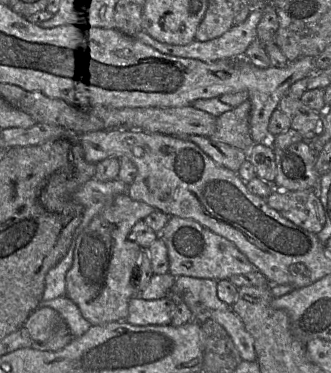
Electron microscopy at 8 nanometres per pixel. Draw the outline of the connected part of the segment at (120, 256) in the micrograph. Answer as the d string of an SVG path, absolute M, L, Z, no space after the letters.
M122 193L115 196L85 227L78 228L75 233L72 241L73 262L66 273L66 296L79 307L83 317L92 325L125 321L129 301L138 294L134 287L134 274L143 252L143 249L131 239L131 231L137 222L143 221L154 210L154 207Z

